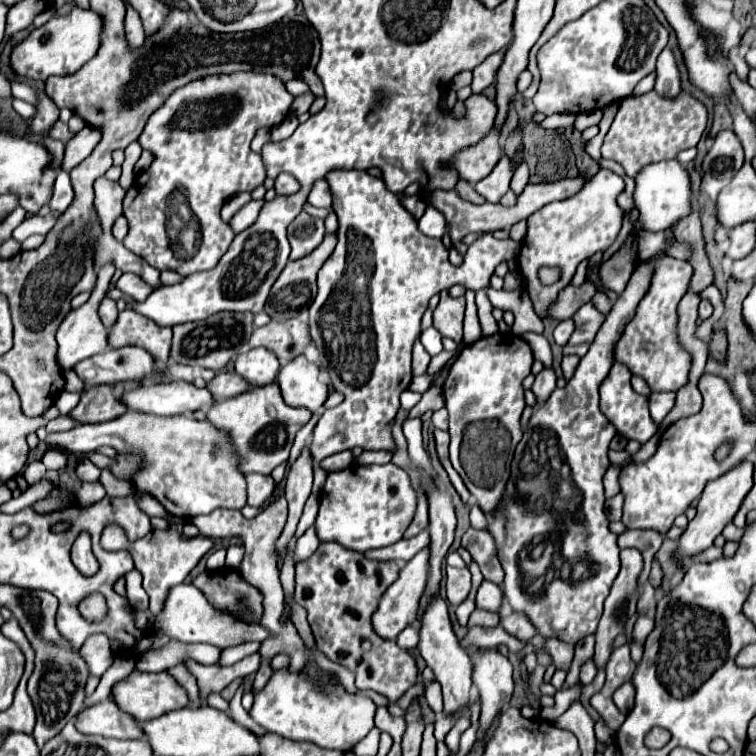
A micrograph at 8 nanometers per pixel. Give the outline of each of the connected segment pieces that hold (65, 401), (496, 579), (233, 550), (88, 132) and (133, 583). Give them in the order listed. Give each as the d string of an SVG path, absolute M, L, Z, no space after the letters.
M64 391L64 393L54 401L54 405L60 409L60 413L62 413L62 415L68 415L68 413L78 405L78 399L80 399L80 395L78 395L78 393Z
M468 529L462 537L462 547L472 555L472 559L478 563L484 579L500 585L504 579L502 565L496 557L496 545L494 539L488 531L478 531L478 529Z
M230 547L228 555L226 555L226 567L228 569L238 569L242 557L244 557L244 549L242 547Z
M85 126L76 133L74 139L70 139L66 143L66 157L64 157L64 171L70 171L72 167L76 167L82 159L88 157L93 151L93 143L97 143L97 135L100 132L93 127Z
M136 569L124 575L126 579L126 599L134 609L148 609L148 595L142 589L142 577Z

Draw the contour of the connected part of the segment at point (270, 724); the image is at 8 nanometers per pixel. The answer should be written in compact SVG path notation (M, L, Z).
M284 667L274 671L266 687L254 695L254 705L248 713L270 733L278 733L292 741L312 741L318 747L346 753L374 727L376 705L370 697L348 693L336 677L318 685L306 669L292 673Z

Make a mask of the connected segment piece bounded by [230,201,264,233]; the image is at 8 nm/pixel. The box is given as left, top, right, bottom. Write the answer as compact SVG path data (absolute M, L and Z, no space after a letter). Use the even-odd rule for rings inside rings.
M250 201L248 205L244 205L244 207L232 217L232 221L230 221L232 231L234 231L234 233L240 233L240 231L248 229L248 227L256 221L262 205L264 205L264 201Z

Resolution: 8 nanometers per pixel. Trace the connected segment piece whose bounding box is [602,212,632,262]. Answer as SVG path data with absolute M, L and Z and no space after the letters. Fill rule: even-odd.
M626 212L623 217L622 228L613 245L603 253L602 262L608 260L616 251L618 251L631 230L630 213Z

